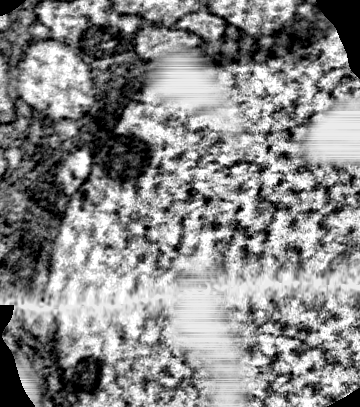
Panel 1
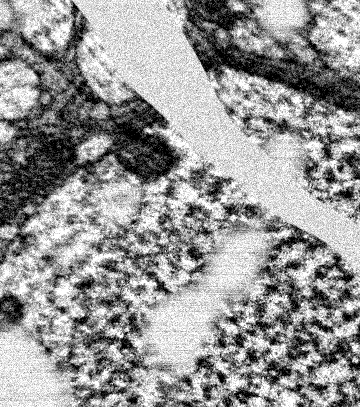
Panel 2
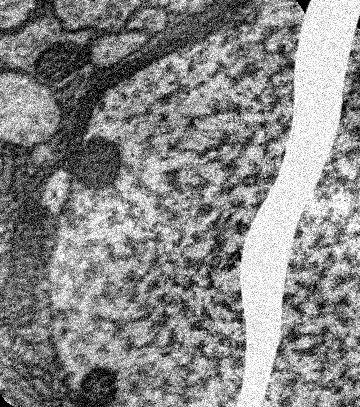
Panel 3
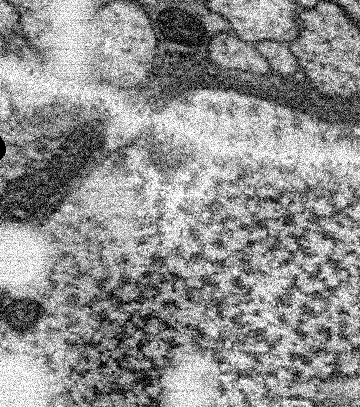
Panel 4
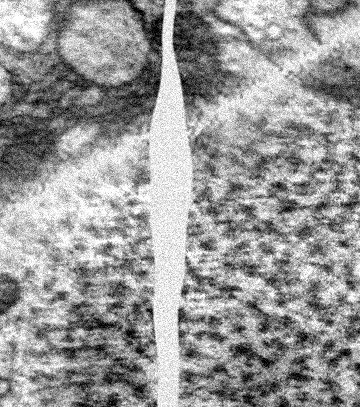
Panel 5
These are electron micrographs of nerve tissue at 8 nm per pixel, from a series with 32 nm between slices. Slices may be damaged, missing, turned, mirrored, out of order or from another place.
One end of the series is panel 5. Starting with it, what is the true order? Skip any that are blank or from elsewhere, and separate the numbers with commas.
5, 2, 3, 1, 4

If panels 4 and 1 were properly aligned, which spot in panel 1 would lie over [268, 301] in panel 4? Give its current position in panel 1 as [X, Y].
[281, 255]

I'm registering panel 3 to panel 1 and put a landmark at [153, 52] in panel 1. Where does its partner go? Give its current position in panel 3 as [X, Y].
[111, 59]

